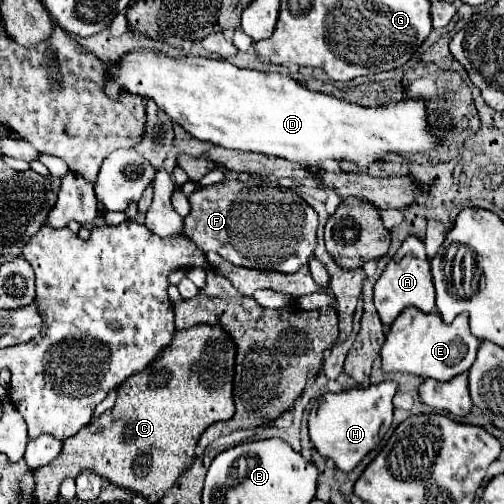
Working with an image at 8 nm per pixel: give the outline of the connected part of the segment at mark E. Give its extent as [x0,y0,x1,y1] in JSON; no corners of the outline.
[382,306,480,382]

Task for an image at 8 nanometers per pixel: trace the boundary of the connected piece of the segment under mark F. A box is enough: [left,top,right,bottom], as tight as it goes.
[184,176,318,274]

